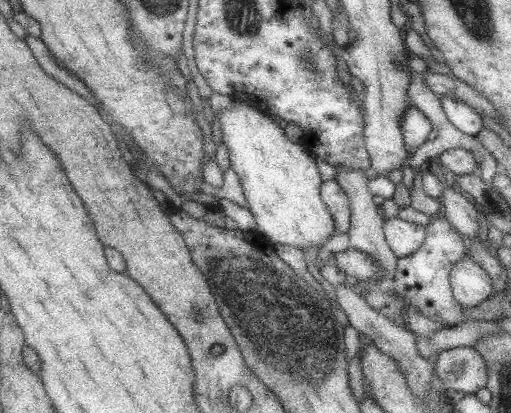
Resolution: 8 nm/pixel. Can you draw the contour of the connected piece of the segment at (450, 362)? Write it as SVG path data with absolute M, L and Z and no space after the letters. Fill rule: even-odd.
M472 347L441 350L433 366L436 376L447 391L474 394L487 381L483 358Z

